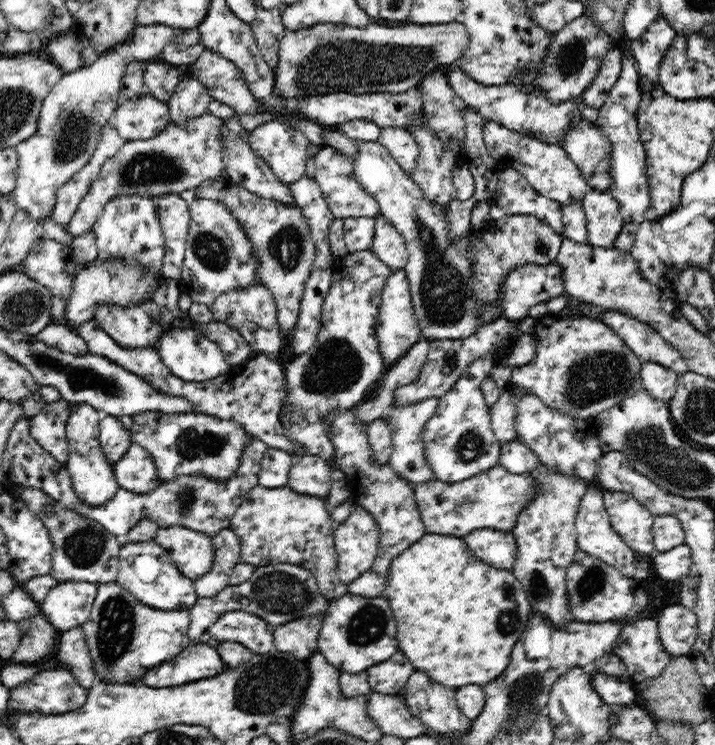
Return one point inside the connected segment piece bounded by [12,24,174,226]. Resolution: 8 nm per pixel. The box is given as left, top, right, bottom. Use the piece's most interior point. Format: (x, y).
(71, 118)

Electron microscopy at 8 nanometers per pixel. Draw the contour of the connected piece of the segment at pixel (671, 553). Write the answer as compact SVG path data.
M686 542L666 552L652 554L651 570L663 581L679 581L690 572L690 566L692 566L691 548Z

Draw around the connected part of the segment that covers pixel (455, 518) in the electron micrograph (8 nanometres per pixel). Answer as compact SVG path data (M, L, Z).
M500 464L460 482L434 479L413 484L413 489L426 533L457 537L478 529L511 532L518 514L536 496L536 483L530 474L512 474Z

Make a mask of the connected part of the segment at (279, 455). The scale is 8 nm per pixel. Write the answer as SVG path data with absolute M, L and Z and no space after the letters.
M269 447L259 462L259 485L266 488L286 486L296 459L291 453Z

